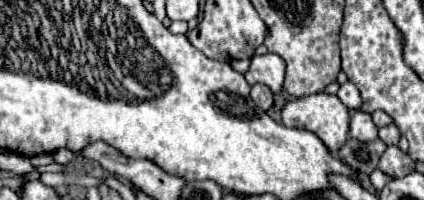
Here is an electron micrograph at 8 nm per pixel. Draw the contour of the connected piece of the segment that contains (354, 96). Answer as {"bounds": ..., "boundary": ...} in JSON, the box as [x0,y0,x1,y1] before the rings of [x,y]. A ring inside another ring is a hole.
{"bounds":[338,83,360,109],"boundary":[[[344,83],[344,85],[340,85],[340,91],[338,91],[338,97],[340,97],[340,101],[348,107],[348,109],[360,109],[360,91],[354,87],[354,83]]]}

